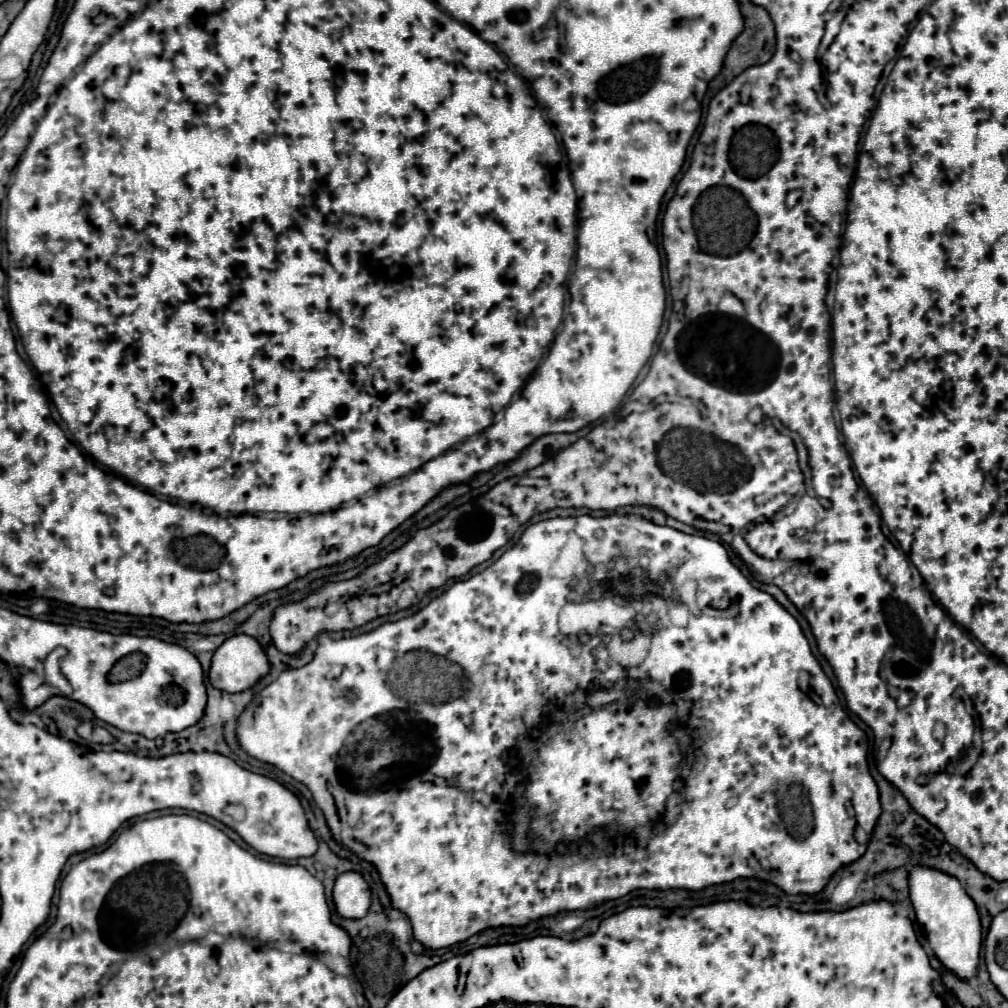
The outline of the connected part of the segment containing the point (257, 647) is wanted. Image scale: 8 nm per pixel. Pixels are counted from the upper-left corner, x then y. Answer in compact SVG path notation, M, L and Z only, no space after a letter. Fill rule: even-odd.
M236 634L230 636L216 652L212 658L212 666L210 666L210 684L218 690L224 692L244 692L248 688L252 688L258 680L262 680L266 674L270 672L270 662L268 656L262 648L262 644L246 634Z

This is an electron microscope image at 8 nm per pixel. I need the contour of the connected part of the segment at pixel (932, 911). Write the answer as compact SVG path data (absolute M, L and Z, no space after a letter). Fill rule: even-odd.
M914 866L908 876L910 900L916 910L916 920L922 926L938 960L960 978L974 978L982 946L982 930L978 910L960 882L950 874L926 866Z

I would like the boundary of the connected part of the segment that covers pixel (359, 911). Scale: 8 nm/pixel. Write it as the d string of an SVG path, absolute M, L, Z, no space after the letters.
M344 872L334 884L336 912L344 918L362 918L370 908L370 888L360 872Z

